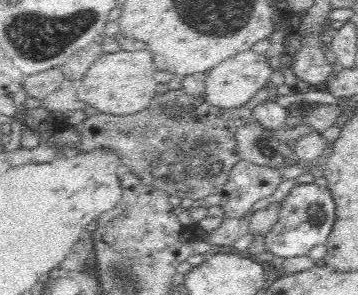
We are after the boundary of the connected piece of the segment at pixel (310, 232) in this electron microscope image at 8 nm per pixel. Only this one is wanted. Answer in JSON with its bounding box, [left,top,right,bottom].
[264,182,335,258]

